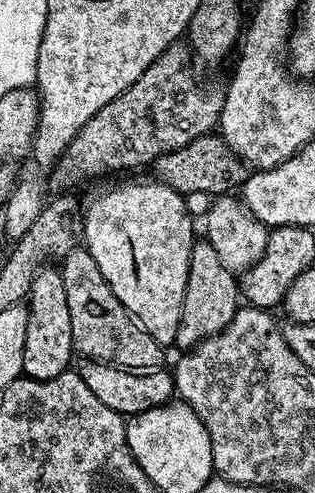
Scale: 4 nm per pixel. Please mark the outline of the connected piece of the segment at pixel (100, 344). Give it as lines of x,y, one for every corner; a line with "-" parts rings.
86,248
70,251
59,267
62,284
66,288
66,305
70,308
70,332
72,345
77,355
94,362
106,362
129,372
151,372
161,365
166,354
140,327
140,323
120,303
110,288
102,268
94,264
94,256

